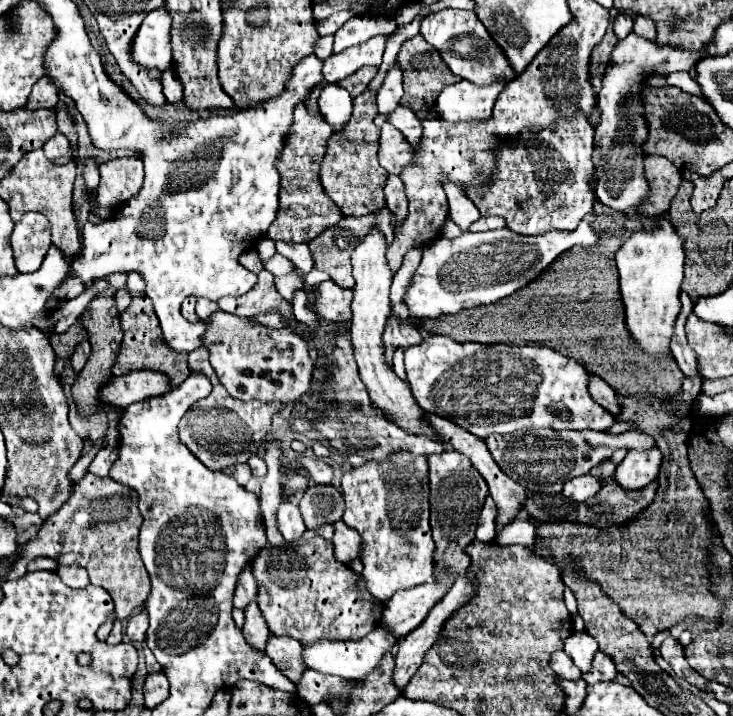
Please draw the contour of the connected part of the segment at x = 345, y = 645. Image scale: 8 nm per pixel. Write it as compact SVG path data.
M376 626L376 630L372 630L372 634L364 636L358 642L320 640L312 646L304 646L304 664L322 674L340 676L346 680L360 680L360 678L366 678L368 674L372 674L372 670L376 670L376 666L380 666L382 656L386 652L392 652L392 648L396 644L398 644L398 638L392 634L392 630L388 630L384 626Z

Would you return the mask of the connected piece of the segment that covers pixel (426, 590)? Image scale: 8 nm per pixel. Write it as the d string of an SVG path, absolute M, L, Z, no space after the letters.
M442 572L434 578L434 582L426 582L410 590L398 590L386 602L380 622L384 622L384 626L392 624L392 630L398 632L400 638L404 638L426 618L430 608L448 592L452 580L452 572Z

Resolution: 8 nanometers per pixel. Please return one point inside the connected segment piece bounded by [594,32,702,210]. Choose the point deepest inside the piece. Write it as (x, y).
(620, 136)

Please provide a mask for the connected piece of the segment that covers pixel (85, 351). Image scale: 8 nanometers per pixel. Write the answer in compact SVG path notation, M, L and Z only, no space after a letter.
M84 340L84 342L80 342L80 344L76 346L74 356L72 356L72 360L70 360L70 366L74 368L74 372L80 372L80 370L84 368L90 352L92 352L92 348L90 348L90 342L88 342L88 340Z

